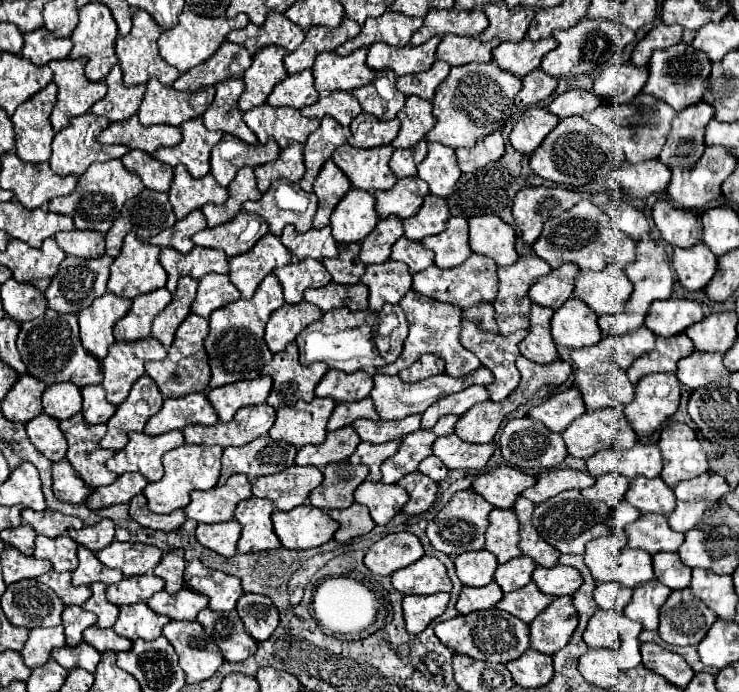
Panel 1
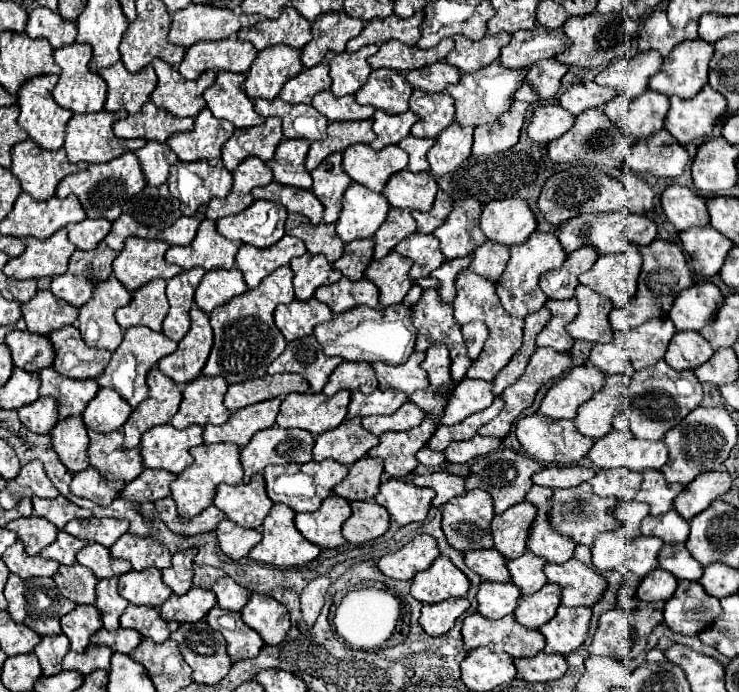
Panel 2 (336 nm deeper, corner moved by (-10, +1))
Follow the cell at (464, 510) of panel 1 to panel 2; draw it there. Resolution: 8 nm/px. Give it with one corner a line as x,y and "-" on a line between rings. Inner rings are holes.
471,489
459,497
453,497
449,503
443,505
443,533
447,543
465,553
471,549
491,549
493,535
491,535
491,519
493,519
493,501
491,495
483,489

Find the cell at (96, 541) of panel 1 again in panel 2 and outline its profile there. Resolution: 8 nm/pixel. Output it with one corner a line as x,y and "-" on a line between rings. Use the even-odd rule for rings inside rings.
77,519
77,521
69,521
63,527
69,535
75,535
77,539
83,541
95,541
101,543
105,547
111,547
123,533
127,533
129,529
129,521
125,519

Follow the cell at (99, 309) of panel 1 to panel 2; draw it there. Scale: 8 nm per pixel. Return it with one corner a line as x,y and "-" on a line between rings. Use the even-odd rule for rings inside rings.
115,277
99,283
93,297
79,309
79,331
89,347
115,351
123,339
123,331
115,321
115,311
131,301
131,293

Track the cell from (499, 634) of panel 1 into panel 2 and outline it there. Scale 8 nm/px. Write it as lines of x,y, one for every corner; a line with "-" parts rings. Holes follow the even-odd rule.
479,613
467,615
461,635
467,651
485,645
493,651
509,653
513,659
537,655
545,647
545,637
539,631
521,627
513,615
505,615
495,621
485,619

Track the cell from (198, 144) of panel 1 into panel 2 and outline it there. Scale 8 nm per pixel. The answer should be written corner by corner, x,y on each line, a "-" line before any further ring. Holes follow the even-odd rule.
203,109
195,117
195,129
189,133
175,133
167,139
167,145
177,153
181,161
209,161
217,165
221,161
221,147
233,135
235,127
213,117
209,109

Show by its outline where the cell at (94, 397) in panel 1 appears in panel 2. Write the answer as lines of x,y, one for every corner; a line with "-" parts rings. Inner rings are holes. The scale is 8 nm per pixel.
103,387
83,411
83,423
93,431
109,433
119,429
131,415
131,411
131,405
123,401
115,389

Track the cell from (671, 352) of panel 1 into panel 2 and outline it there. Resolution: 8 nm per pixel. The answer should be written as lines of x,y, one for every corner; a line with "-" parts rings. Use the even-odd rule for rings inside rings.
677,331
667,347
665,353
665,361
677,369
695,369
699,365
703,365
705,361
709,361
709,357
713,355
711,345
701,337
701,333
683,333

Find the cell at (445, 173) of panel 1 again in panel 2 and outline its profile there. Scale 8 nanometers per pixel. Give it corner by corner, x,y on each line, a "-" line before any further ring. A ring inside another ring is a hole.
451,123
439,133
435,145
427,153
431,165
429,173
433,177
441,177
455,171
471,155
471,143
473,127
461,127
457,123

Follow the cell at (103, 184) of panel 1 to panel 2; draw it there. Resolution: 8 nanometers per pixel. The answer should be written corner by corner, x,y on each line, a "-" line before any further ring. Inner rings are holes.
123,153
121,157
109,161
109,163
101,163
101,165
89,165
85,171
73,173
67,179
63,179
57,187
57,197
67,197
67,195
77,195
87,217
91,219
107,219
107,221
115,221
121,215
121,207
127,203
127,199
135,193
139,193
143,187
147,185
143,169
139,165
139,159
135,153

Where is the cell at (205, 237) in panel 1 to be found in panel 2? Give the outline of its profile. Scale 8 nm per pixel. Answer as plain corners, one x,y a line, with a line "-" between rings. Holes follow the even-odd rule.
255,201
239,215
219,219
217,233
227,239
239,239
243,243
255,245
259,249
271,247
283,237
283,223
285,223
285,211
281,207
277,223
271,221
269,211
273,207
277,207
275,201

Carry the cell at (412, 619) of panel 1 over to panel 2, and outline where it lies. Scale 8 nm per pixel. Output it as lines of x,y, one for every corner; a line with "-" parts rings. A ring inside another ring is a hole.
445,599
435,605
423,605
419,625
427,635
443,635
447,633
455,619
469,609
467,599

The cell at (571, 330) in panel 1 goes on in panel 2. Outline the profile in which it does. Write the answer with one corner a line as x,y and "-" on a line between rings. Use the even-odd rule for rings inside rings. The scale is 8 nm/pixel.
579,285
575,289
575,299
579,301
579,315
567,325
567,333
573,339
591,343
611,341
613,329
607,321
607,315
613,309
613,303
585,285

